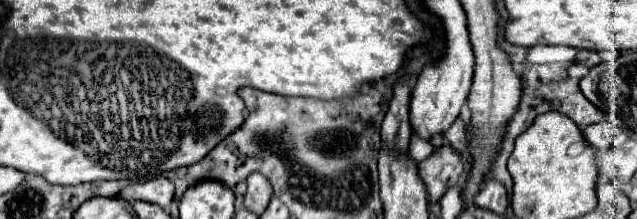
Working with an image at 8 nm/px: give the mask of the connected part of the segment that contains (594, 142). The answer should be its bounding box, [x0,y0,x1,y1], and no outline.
[582,122,616,152]

